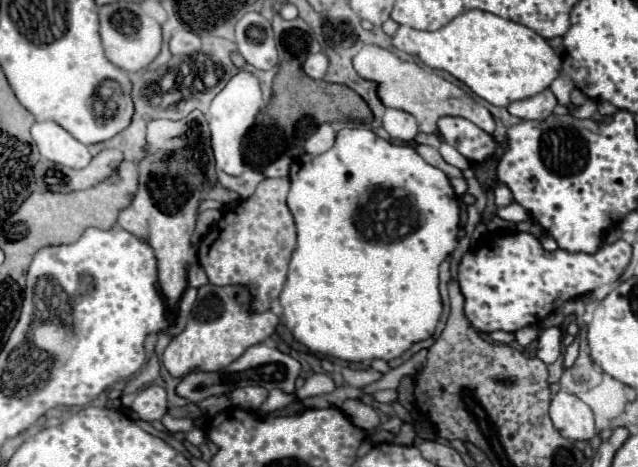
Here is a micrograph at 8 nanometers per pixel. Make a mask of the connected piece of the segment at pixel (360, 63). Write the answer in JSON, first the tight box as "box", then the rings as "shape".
{"box":[353,44,495,132],"shape":[[[373,44],[365,46],[353,58],[353,66],[355,66],[355,70],[359,72],[361,78],[367,78],[367,80],[373,80],[373,82],[379,84],[377,92],[379,92],[381,102],[387,108],[399,108],[399,110],[405,110],[405,112],[413,114],[421,132],[435,132],[437,120],[441,116],[461,116],[461,118],[471,120],[473,124],[477,124],[485,132],[495,130],[495,120],[483,104],[475,102],[469,94],[459,92],[445,78],[435,76],[433,72],[427,72],[427,70],[419,68],[415,62],[403,62],[391,50],[383,50],[383,48],[373,46]]]}

